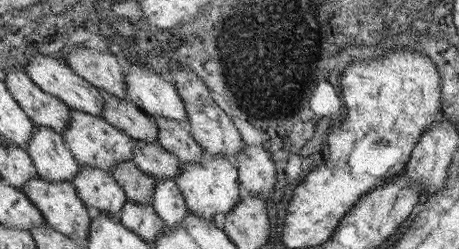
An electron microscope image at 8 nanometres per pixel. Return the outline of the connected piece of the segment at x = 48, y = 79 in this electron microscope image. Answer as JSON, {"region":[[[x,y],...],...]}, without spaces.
{"region":[[[41,53],[31,59],[27,75],[35,85],[39,85],[41,91],[47,91],[47,95],[63,101],[69,109],[101,117],[105,109],[101,91],[79,77],[67,63],[59,63],[59,59]]]}

